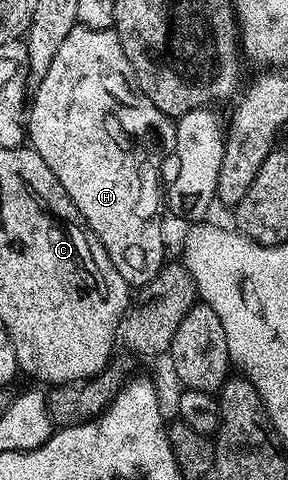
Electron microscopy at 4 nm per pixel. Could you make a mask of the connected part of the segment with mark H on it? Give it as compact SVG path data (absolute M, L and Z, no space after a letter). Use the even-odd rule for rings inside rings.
M75 25L72 31L68 31L64 43L60 43L60 51L56 51L56 59L52 59L52 67L48 67L48 75L39 83L32 93L32 100L28 105L28 141L34 150L41 155L44 163L52 167L56 179L68 191L72 203L78 209L78 216L86 223L86 228L96 235L98 242L104 247L108 259L120 271L126 284L131 287L147 285L167 264L166 241L162 238L162 221L158 216L164 213L164 181L162 185L162 153L158 150L158 137L153 133L154 125L170 125L171 117L164 115L140 90L134 79L134 68L128 63L128 55L124 55L124 47L120 47L120 39L113 29L90 29L87 25Z

